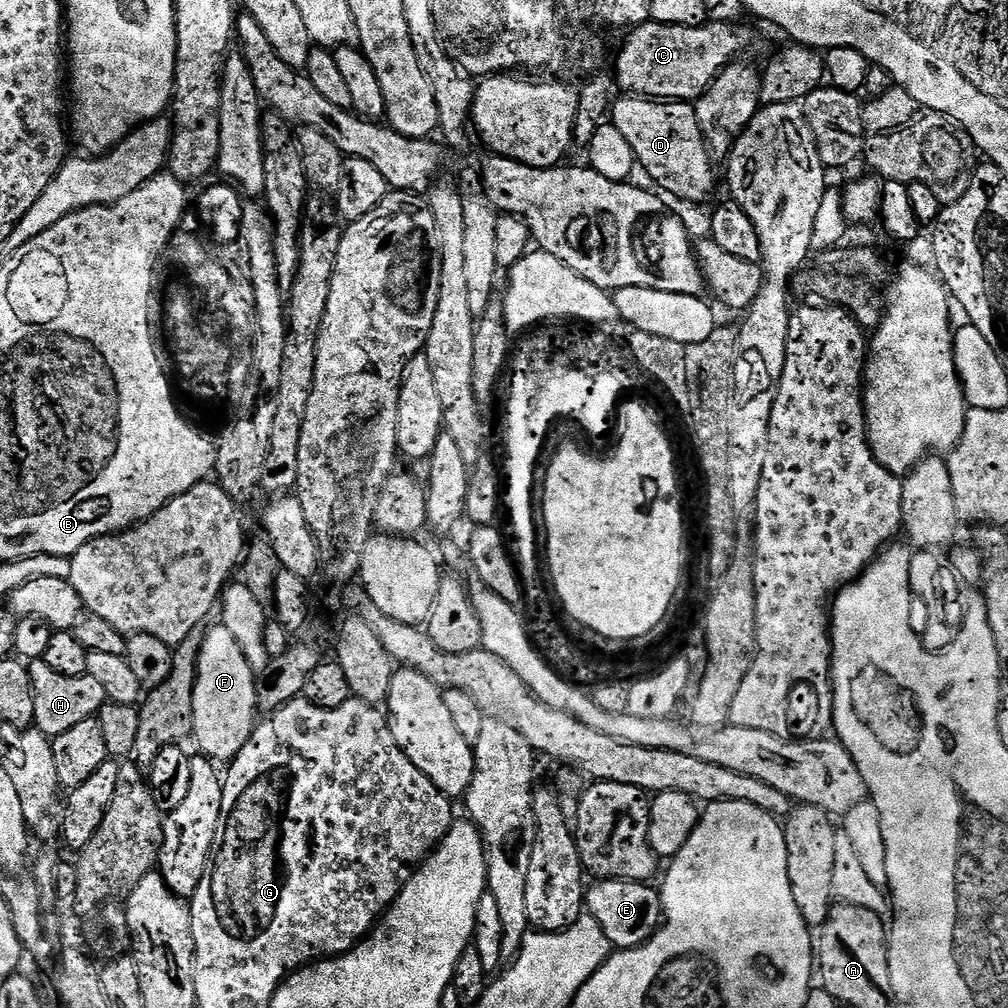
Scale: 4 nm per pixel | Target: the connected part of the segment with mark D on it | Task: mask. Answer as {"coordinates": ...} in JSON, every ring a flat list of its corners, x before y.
{"coordinates":[[624,94,613,103,610,109,610,124,611,127,618,130,618,134,622,134,622,138,626,138,626,142,630,142,630,150,632,151,635,163,644,167,644,172,657,184,655,187,659,189,661,193,669,192,672,196,677,196,680,200,689,200,692,204,700,204,703,200,708,200,712,196,712,191,716,188,716,172,712,169,712,163,714,163,713,157,708,151,708,143,704,141,704,135,702,130,698,126,698,118,696,117,695,107,691,103,681,102,679,100,653,100,651,98,645,98,642,96,634,96,631,94]]}

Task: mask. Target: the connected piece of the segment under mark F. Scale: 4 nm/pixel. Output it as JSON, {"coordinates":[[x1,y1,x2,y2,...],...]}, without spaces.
{"coordinates":[[222,626,207,629,204,632,204,641,200,643,200,657,198,658,198,674,194,686,194,722,192,736,201,753,213,762,231,762,246,746,252,737,252,730,258,723,258,680,257,673,253,672,250,662,246,662,246,654,242,654,242,646,234,642,234,634]]}

